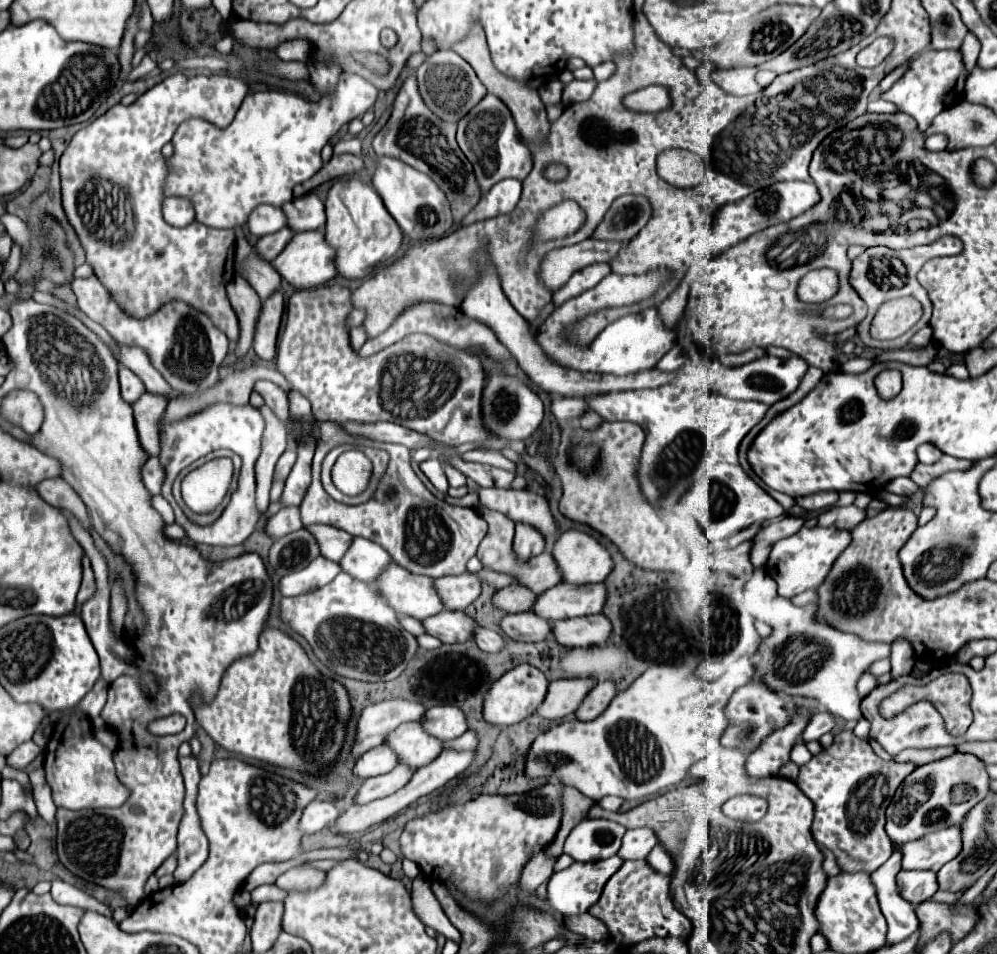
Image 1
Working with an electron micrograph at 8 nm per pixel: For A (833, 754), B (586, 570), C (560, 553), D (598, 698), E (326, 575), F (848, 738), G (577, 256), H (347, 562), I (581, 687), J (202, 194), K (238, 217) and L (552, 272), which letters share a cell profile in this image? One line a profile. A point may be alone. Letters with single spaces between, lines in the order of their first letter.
A F
B C
D
E
G L
H
I
J K

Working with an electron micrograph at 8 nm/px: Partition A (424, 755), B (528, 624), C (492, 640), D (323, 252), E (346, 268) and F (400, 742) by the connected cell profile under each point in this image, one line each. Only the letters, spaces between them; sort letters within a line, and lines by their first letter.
A F
B
C
D
E

